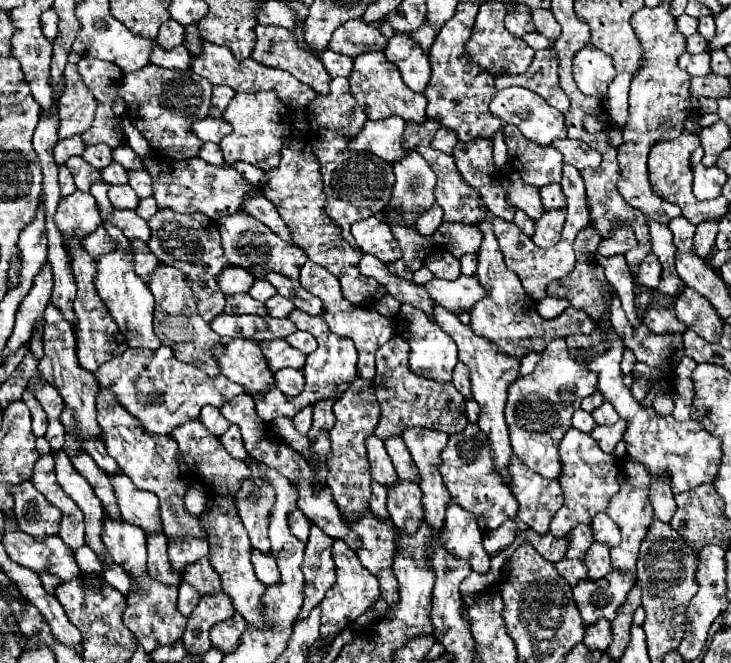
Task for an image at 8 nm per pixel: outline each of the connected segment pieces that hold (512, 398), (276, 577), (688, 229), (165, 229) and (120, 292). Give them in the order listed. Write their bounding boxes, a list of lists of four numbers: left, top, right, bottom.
[[506,338,596,480],[252,548,280,586],[670,216,694,252],[148,210,230,322],[92,180,160,348]]

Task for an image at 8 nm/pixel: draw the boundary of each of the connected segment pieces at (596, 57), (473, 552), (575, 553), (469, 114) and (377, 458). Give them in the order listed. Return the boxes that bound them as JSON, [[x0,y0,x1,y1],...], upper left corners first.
[[574,44,616,98],[440,502,490,574],[566,524,594,560],[424,2,502,142],[366,436,398,488]]

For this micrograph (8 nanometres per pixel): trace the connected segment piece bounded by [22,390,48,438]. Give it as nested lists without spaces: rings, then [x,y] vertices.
[[[24,390],[24,396],[22,396],[22,402],[28,404],[30,408],[30,414],[32,414],[32,430],[34,430],[34,436],[40,438],[46,434],[46,428],[48,428],[48,418],[42,410],[42,406],[36,402],[34,394],[30,390]]]

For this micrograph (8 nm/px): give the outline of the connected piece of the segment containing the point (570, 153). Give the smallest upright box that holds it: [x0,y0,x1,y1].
[552,138,602,172]

